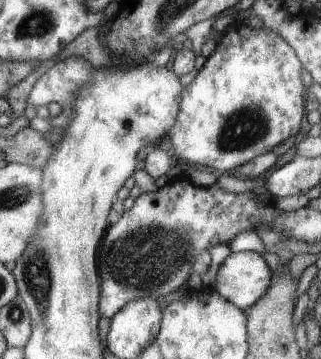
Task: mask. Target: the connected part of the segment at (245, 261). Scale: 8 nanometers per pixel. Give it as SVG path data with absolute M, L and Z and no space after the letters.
M254 251L229 252L220 266L213 289L236 307L247 312L266 291L272 270Z

